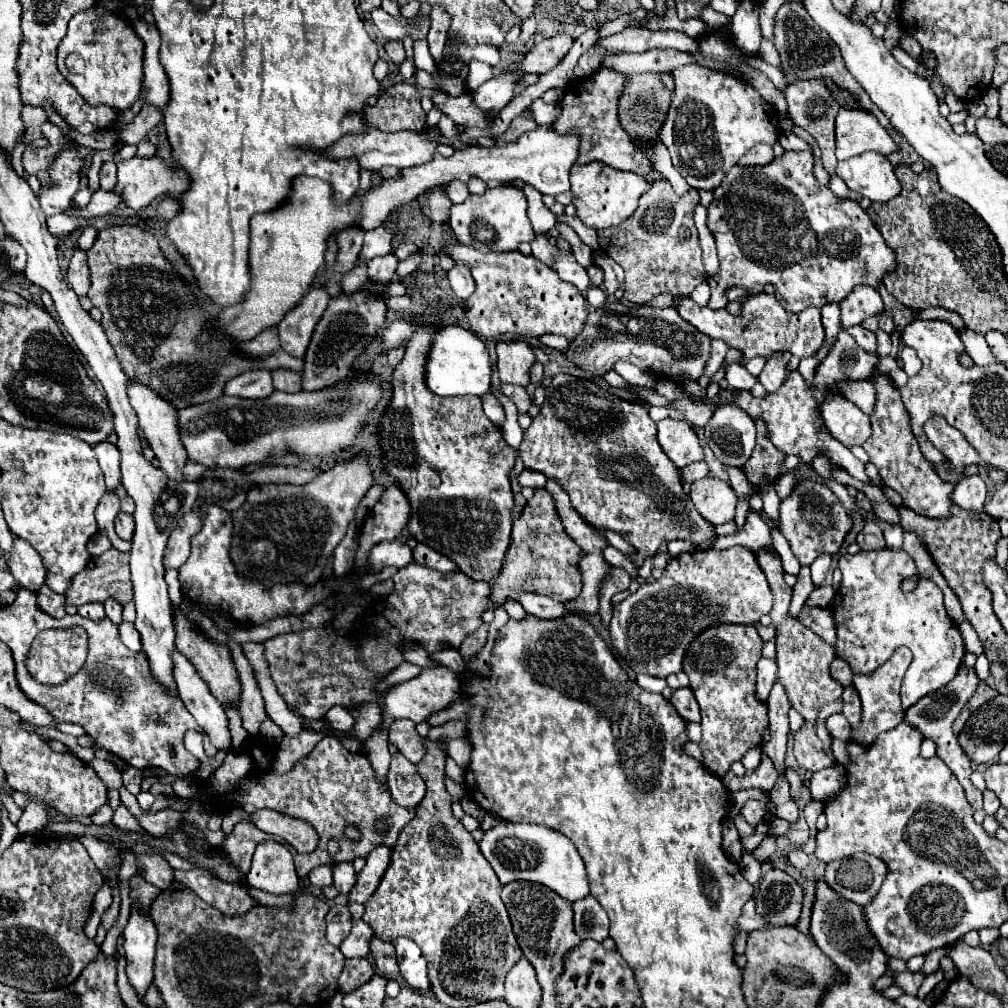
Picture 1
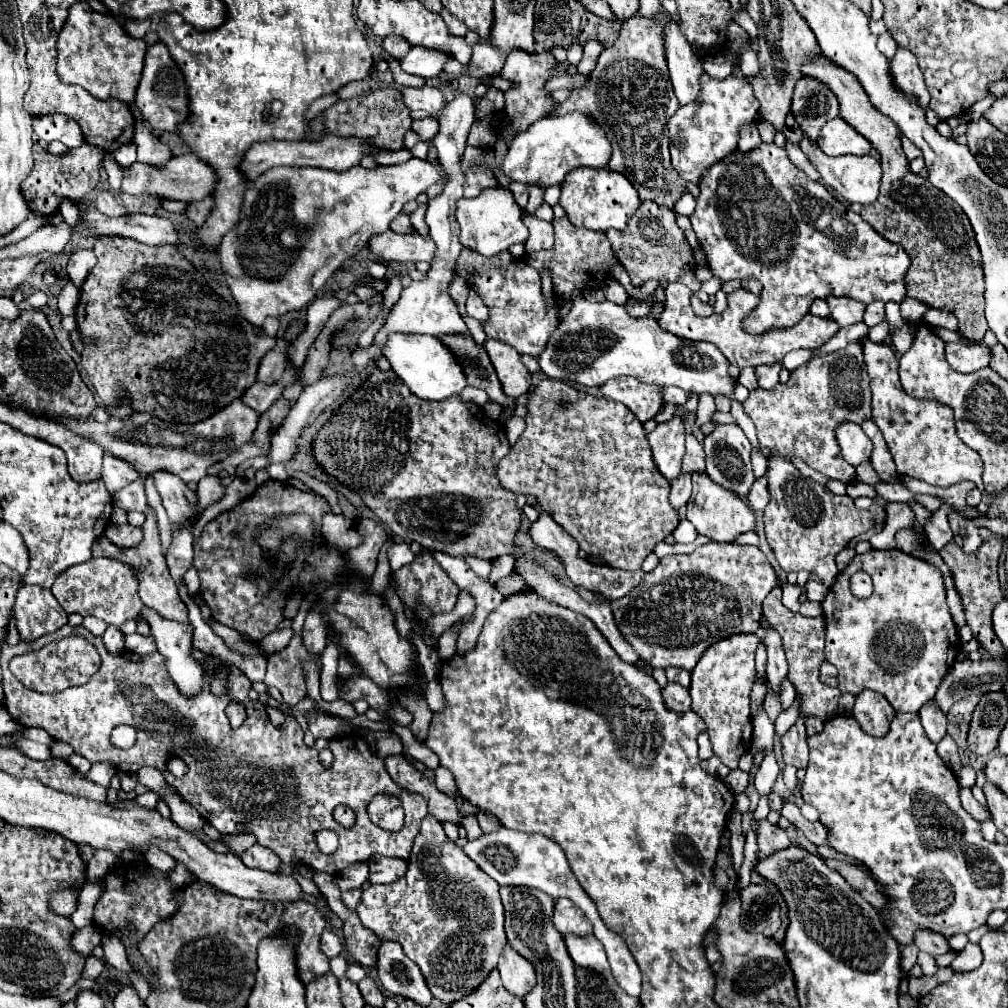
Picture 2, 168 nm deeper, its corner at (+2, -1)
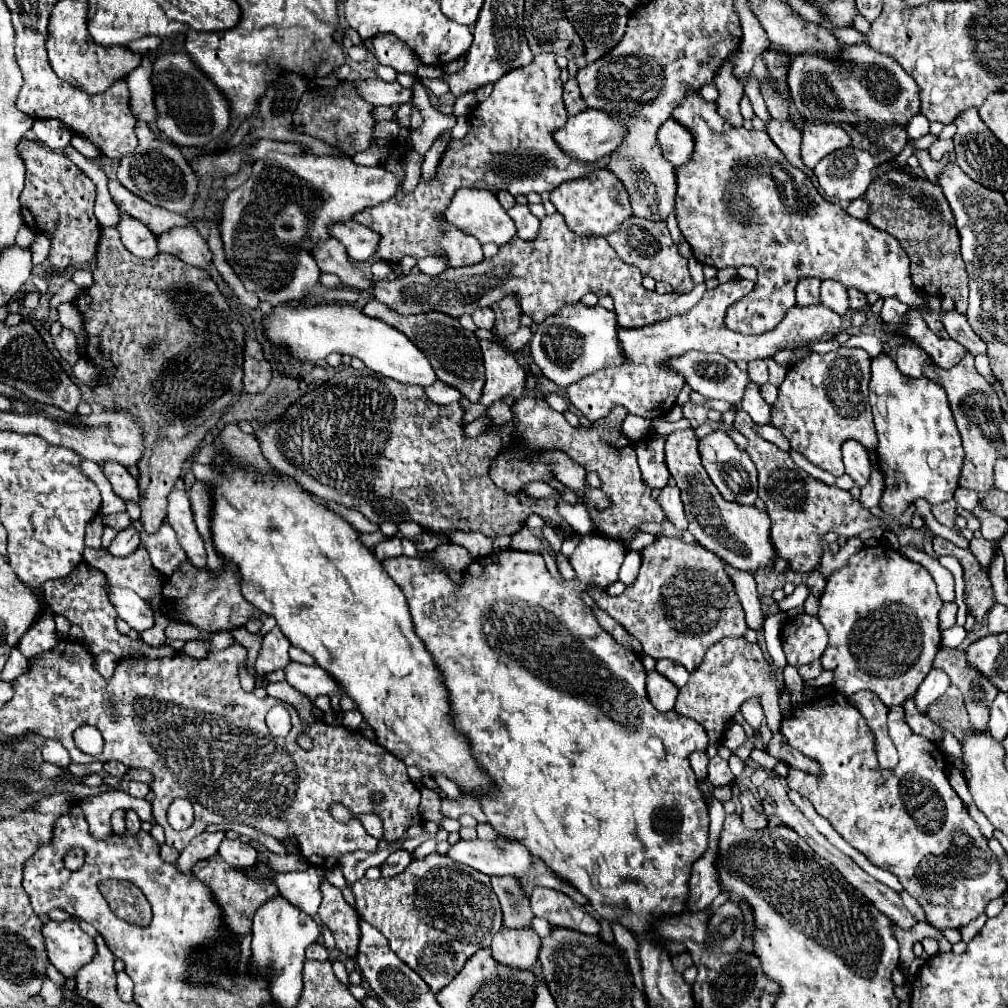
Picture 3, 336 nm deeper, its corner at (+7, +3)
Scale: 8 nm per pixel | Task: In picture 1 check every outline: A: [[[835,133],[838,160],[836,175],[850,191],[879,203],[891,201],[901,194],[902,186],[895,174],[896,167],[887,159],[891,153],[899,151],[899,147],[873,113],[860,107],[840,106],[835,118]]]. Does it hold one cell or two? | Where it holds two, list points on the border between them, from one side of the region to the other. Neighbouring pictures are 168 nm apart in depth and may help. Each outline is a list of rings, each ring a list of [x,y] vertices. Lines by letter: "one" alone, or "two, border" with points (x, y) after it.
A: two, border (886, 156), (880, 152), (866, 151), (838, 161)

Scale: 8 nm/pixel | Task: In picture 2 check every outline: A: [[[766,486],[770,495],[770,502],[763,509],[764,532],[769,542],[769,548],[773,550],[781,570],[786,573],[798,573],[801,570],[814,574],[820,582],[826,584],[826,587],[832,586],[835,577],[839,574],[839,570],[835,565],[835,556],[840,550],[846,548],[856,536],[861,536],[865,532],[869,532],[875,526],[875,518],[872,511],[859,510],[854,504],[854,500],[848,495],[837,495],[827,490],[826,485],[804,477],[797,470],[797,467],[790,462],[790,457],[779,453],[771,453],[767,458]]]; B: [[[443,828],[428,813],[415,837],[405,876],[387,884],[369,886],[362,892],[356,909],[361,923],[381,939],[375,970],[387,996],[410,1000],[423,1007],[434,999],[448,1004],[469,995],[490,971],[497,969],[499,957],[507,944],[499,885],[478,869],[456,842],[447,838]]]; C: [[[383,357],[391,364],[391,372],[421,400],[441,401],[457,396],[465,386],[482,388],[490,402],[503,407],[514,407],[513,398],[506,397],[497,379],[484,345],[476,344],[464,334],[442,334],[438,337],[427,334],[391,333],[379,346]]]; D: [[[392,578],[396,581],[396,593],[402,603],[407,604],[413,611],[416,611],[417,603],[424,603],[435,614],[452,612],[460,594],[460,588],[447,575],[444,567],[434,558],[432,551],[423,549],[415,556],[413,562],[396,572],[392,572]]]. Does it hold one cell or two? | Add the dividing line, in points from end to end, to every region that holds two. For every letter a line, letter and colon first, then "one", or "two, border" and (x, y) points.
A: one
B: two, border (381, 941), (391, 939), (400, 945), (402, 951), (417, 966), (425, 985), (434, 998)
C: two, border (438, 337), (457, 360), (468, 384)
D: one

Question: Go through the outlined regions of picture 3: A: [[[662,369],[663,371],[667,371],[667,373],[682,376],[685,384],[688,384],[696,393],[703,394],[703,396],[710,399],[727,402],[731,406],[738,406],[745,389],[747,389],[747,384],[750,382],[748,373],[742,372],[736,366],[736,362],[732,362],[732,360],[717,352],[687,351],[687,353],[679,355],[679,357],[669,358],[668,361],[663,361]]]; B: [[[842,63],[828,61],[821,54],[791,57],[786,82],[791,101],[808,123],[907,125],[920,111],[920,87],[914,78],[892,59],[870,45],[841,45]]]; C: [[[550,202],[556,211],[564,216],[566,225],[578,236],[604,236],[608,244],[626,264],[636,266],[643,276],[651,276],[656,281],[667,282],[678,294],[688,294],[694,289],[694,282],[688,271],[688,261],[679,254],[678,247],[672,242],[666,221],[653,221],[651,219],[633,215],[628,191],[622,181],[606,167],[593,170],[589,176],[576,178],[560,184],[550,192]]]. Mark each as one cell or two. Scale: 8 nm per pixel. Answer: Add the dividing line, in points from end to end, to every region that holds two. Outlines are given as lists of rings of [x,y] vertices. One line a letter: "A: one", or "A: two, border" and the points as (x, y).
A: one
B: one
C: two, border (632, 215), (614, 231), (604, 236)

